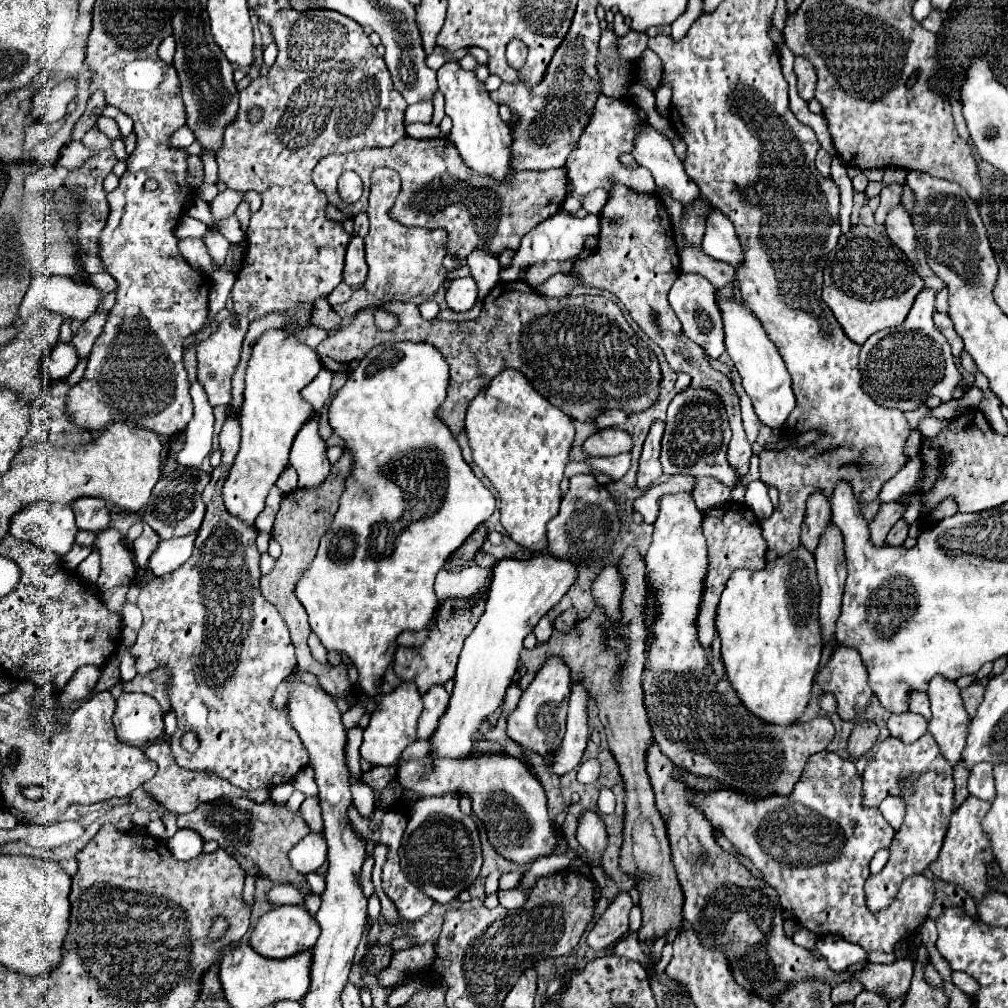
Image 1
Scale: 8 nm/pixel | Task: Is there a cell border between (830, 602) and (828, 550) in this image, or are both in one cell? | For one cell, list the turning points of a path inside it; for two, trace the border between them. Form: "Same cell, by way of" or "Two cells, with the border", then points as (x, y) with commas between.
Same cell, by way of (831, 601)

